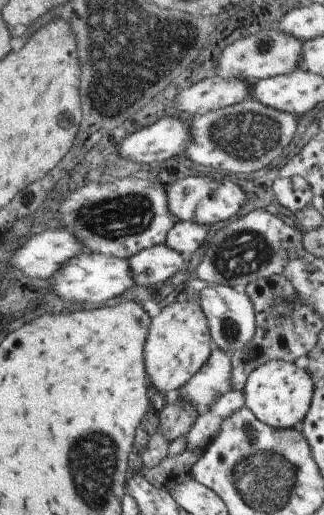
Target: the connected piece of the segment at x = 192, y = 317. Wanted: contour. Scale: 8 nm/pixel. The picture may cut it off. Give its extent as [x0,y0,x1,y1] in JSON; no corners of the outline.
[144,301,214,396]

